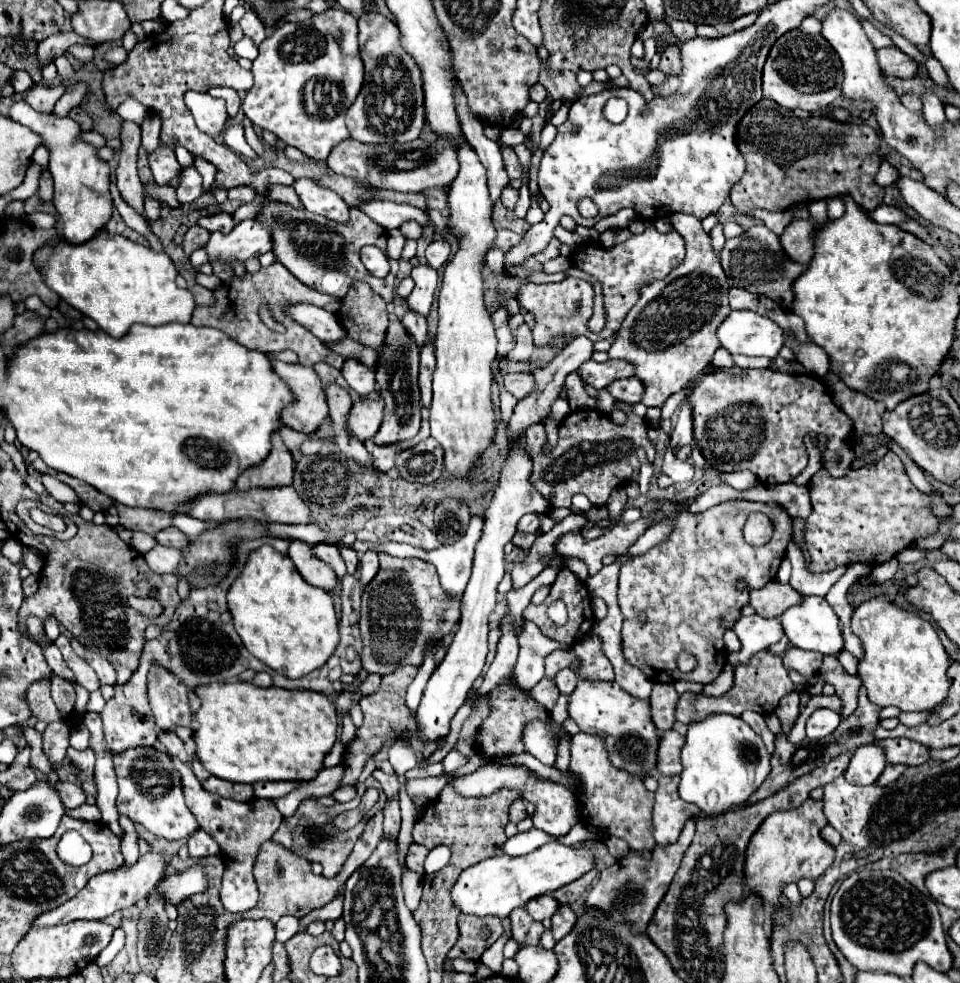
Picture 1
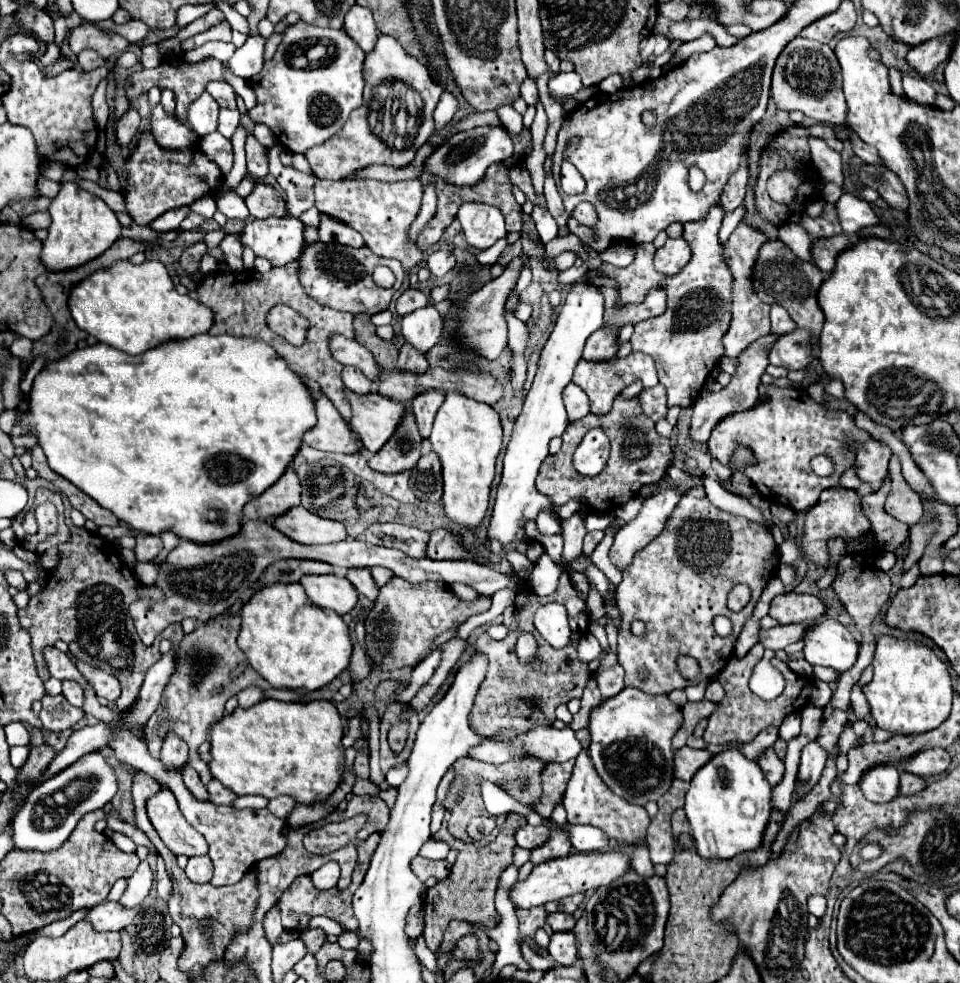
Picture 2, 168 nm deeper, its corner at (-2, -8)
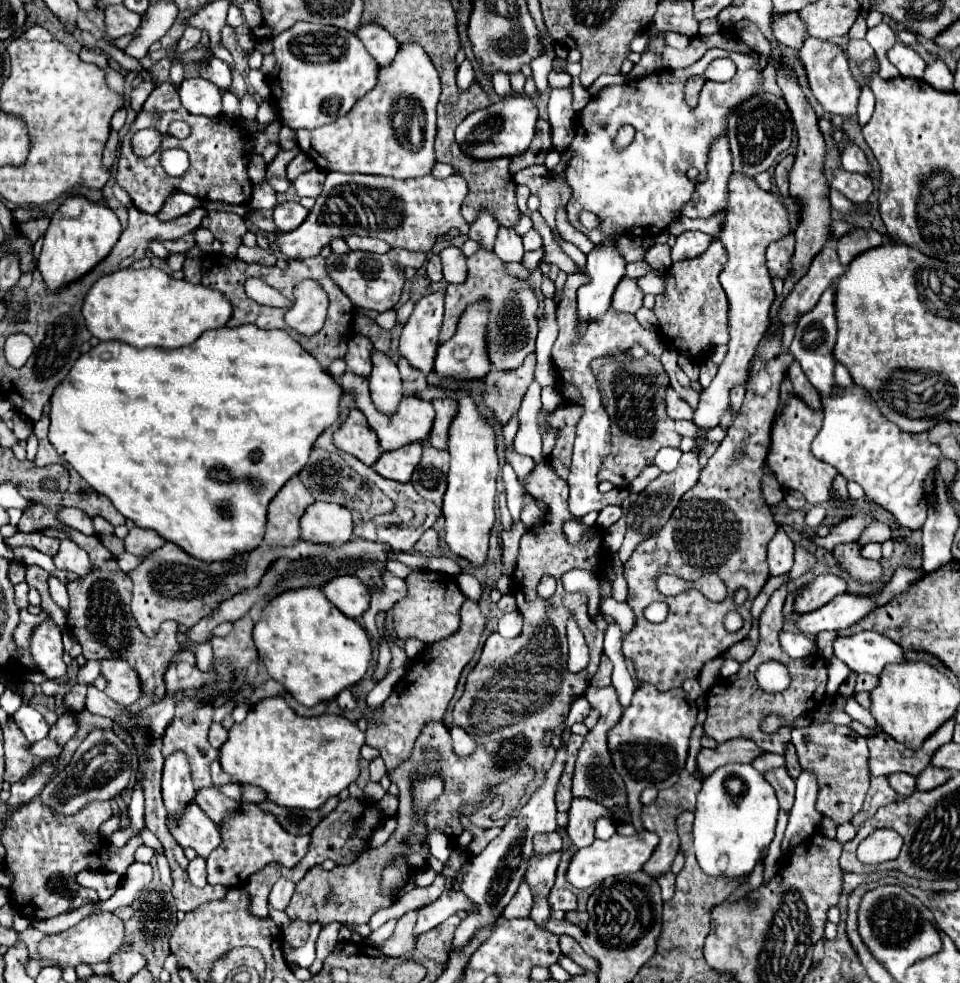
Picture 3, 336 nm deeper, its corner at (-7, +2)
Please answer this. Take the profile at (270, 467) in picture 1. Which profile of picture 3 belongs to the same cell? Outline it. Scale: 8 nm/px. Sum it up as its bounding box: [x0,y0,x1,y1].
[264,478,314,546]

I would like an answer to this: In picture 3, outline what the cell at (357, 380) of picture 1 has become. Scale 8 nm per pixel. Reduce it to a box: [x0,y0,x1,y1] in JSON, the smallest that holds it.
[344,334,372,378]

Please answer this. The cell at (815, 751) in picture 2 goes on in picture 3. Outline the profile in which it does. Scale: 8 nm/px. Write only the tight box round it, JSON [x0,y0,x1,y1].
[782,770,820,852]

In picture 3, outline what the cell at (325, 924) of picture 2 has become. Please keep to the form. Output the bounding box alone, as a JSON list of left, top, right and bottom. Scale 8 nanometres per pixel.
[368,876,446,930]

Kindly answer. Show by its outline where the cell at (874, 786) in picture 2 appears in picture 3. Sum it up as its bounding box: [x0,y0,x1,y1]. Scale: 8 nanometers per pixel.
[888,774,916,798]

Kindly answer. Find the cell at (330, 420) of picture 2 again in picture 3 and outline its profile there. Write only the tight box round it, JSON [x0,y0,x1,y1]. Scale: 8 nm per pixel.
[332,408,382,466]

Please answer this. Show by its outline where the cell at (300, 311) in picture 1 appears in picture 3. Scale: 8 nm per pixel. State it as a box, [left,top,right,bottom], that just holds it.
[368,350,404,414]

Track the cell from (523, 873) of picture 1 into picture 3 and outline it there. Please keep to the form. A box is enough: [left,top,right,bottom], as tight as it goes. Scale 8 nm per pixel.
[566,830,658,888]

